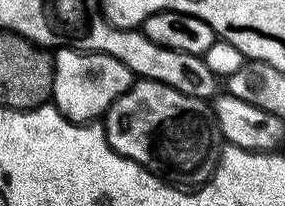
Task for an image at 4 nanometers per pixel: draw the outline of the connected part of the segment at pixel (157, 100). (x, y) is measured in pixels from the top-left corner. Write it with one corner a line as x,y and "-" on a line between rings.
137,80
115,106
121,130
110,129
109,142
123,157
189,174
193,184
204,184
218,173
223,157
221,125
206,99
187,96
166,82

